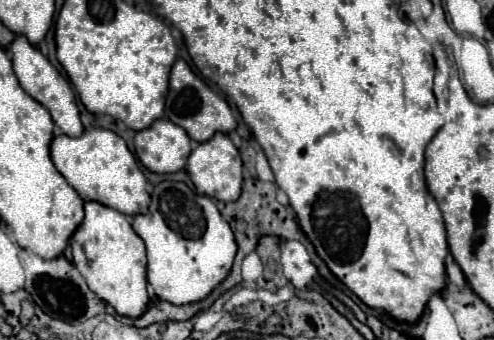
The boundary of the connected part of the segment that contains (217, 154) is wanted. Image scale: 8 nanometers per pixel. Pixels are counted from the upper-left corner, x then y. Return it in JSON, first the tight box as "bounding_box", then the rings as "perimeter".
{"bounding_box":[187,132,243,200],"perimeter":[[[217,132],[211,140],[201,142],[187,160],[187,172],[197,188],[197,192],[217,198],[217,200],[237,200],[241,194],[243,184],[243,168],[241,168],[241,156],[239,150],[233,146],[231,138],[223,132]]]}

